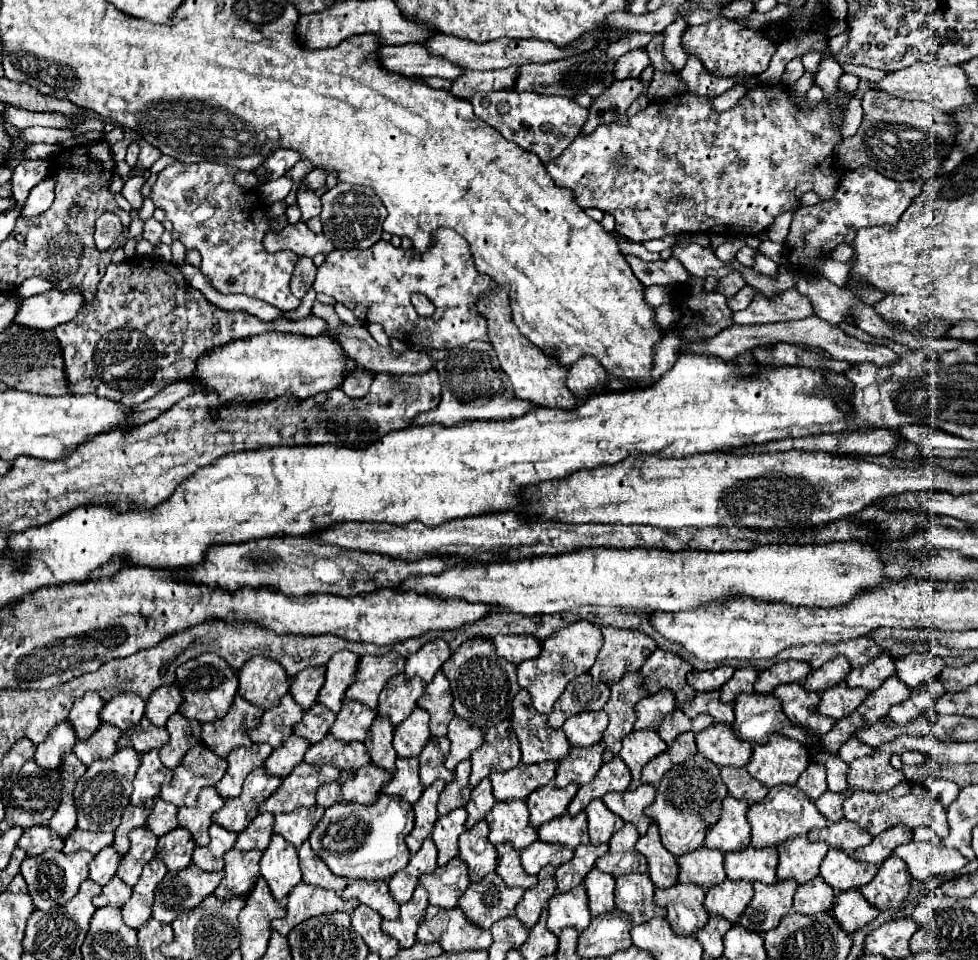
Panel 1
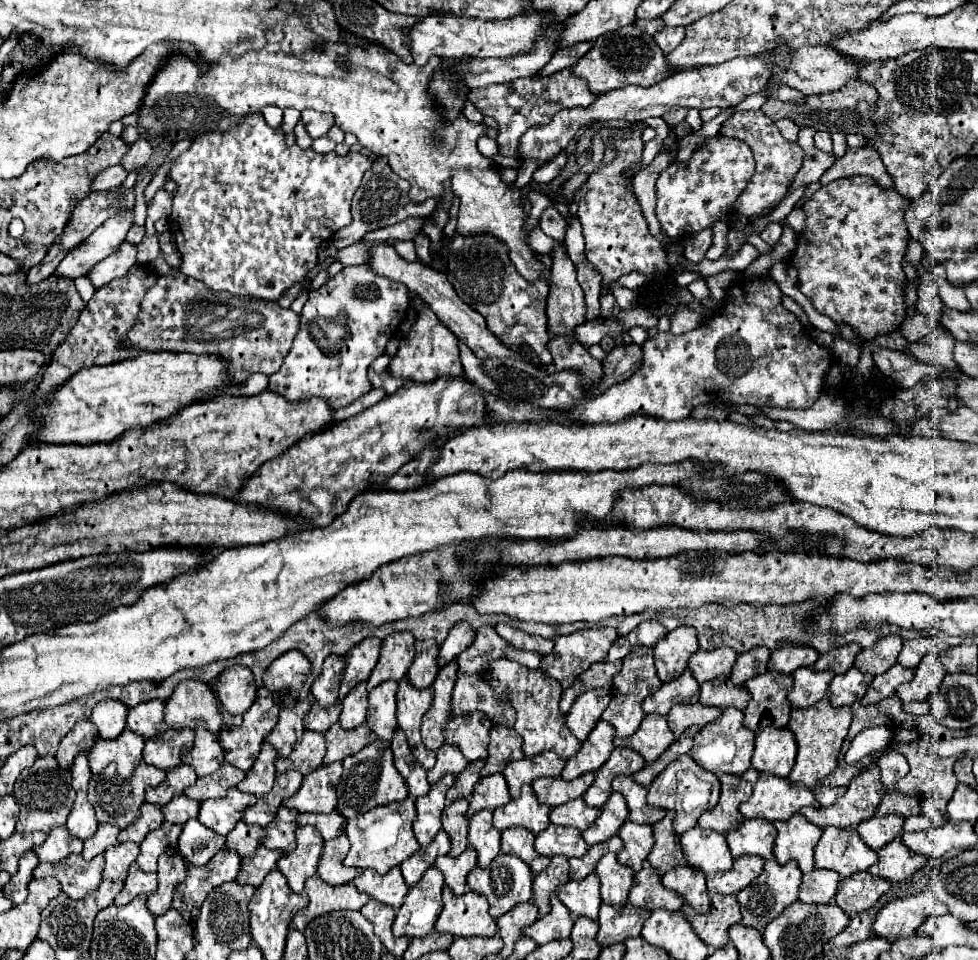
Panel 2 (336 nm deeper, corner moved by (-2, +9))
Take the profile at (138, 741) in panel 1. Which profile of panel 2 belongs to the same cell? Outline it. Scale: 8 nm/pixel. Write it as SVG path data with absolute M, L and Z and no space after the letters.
M168 728L166 732L146 740L144 746L144 762L152 764L160 770L170 770L180 764L180 752L190 748L194 740L194 732L190 728Z

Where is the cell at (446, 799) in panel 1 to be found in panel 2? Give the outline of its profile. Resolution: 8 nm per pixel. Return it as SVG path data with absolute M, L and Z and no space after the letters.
M476 760L476 762L470 762L468 768L464 772L458 774L454 786L448 790L446 794L446 800L448 802L454 802L454 800L460 800L460 798L466 798L470 800L472 796L472 790L474 790L474 784L480 780L480 774L478 770L484 766L484 760Z

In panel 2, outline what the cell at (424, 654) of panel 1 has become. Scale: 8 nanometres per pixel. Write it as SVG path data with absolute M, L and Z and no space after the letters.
M458 622L450 628L448 638L440 644L440 654L438 654L438 664L444 666L450 660L454 660L464 648L470 646L470 642L474 640L474 630L470 628L468 622Z

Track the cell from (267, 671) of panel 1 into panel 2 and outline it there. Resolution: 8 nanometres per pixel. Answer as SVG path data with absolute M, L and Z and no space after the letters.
M290 650L278 656L278 660L270 664L270 668L266 668L262 678L264 688L270 690L272 694L290 692L290 696L296 696L308 672L310 672L310 662L306 660L306 656L302 656L302 652L298 650Z

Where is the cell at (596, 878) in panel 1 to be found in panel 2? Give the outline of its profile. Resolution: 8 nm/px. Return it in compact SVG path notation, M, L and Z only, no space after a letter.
M606 854L596 866L596 874L600 878L600 894L602 902L610 906L624 906L628 902L628 890L634 878L634 872L628 866L616 862L616 854Z

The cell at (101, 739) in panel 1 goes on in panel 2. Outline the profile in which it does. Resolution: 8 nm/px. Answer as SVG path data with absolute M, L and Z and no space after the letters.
M126 728L114 740L98 738L94 742L94 748L90 748L88 752L88 764L92 772L102 772L110 762L114 762L118 766L118 772L128 778L142 760L142 748L144 738Z

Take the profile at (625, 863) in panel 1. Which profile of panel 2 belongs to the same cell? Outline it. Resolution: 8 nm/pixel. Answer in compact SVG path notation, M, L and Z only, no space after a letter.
M626 820L624 826L620 828L618 836L624 842L624 848L618 852L618 862L632 868L634 872L638 872L642 868L642 862L648 858L652 844L654 844L652 826L634 824L634 822Z

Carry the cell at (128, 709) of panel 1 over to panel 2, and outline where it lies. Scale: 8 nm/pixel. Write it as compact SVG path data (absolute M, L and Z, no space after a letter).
M148 700L128 710L128 728L142 738L152 738L164 732L168 726L162 720L164 702L162 700Z

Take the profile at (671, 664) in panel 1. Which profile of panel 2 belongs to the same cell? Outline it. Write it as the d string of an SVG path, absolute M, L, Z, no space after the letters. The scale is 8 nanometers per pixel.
M678 626L676 630L668 632L656 646L654 646L654 660L656 670L662 682L674 680L682 674L688 666L688 658L698 650L698 638L694 628Z

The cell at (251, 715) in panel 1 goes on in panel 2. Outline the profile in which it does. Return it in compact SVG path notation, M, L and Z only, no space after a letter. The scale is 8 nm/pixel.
M270 694L258 696L250 710L244 714L242 726L236 728L226 724L218 734L226 762L240 770L248 770L260 752L264 736L274 728L276 722L278 706L274 704L274 698Z

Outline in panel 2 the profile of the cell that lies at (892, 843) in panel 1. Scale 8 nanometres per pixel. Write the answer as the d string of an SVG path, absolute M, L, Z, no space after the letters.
M888 814L888 816L882 816L882 818L872 816L870 820L860 822L860 826L856 830L858 830L860 838L864 840L864 844L878 852L882 846L886 846L888 842L902 836L904 818L898 816L898 814Z

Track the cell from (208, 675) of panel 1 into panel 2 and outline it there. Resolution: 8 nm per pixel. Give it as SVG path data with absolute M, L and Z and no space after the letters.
M232 666L218 680L214 680L212 692L218 696L224 710L230 714L244 714L256 700L254 674L246 666Z

